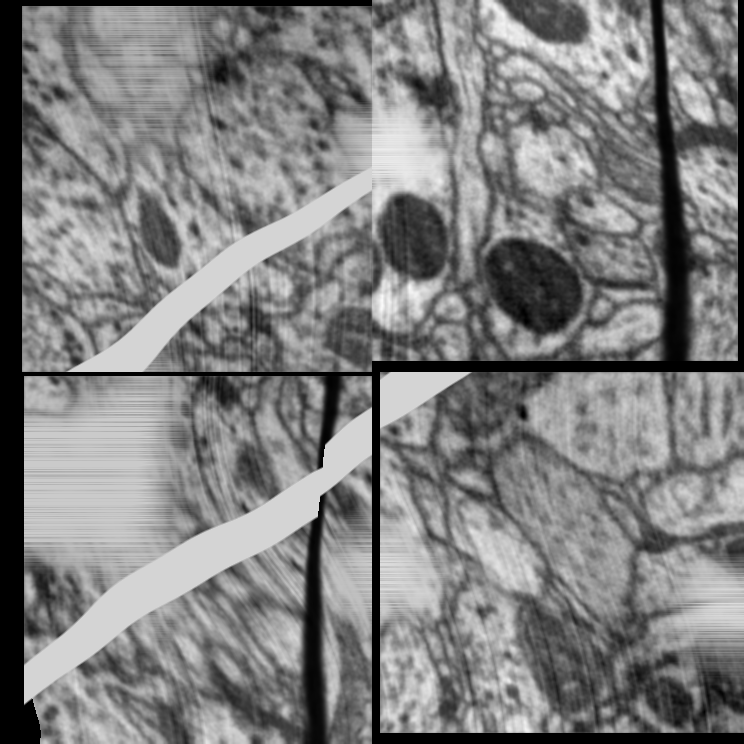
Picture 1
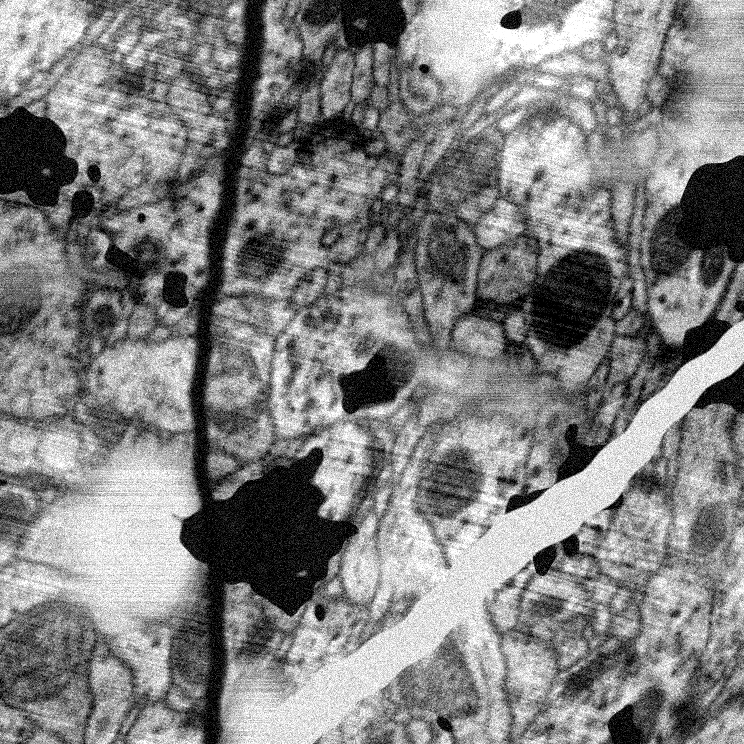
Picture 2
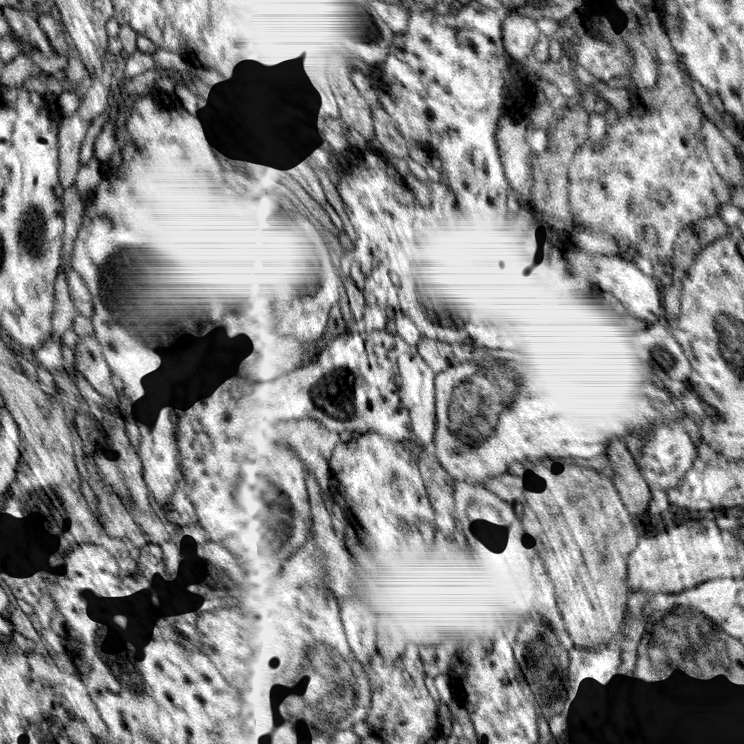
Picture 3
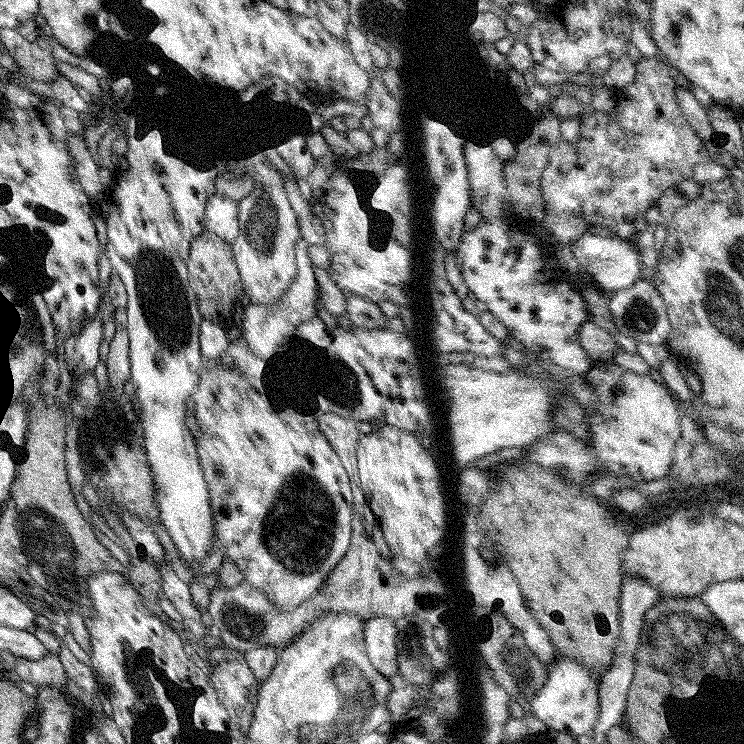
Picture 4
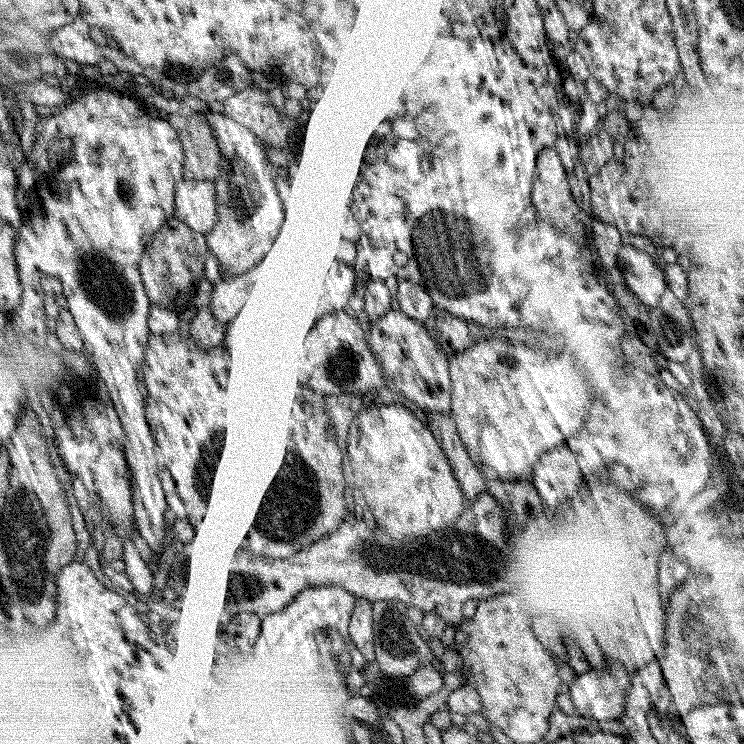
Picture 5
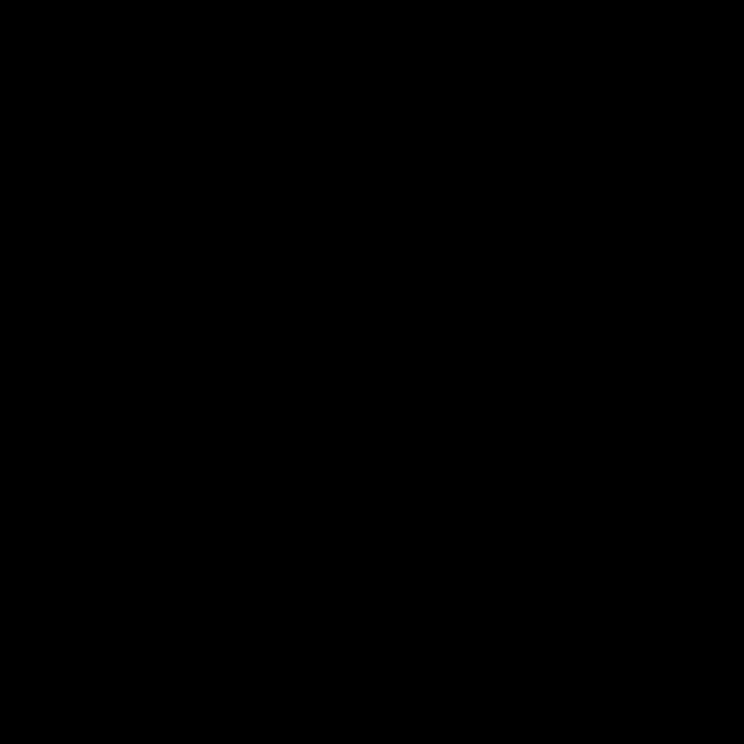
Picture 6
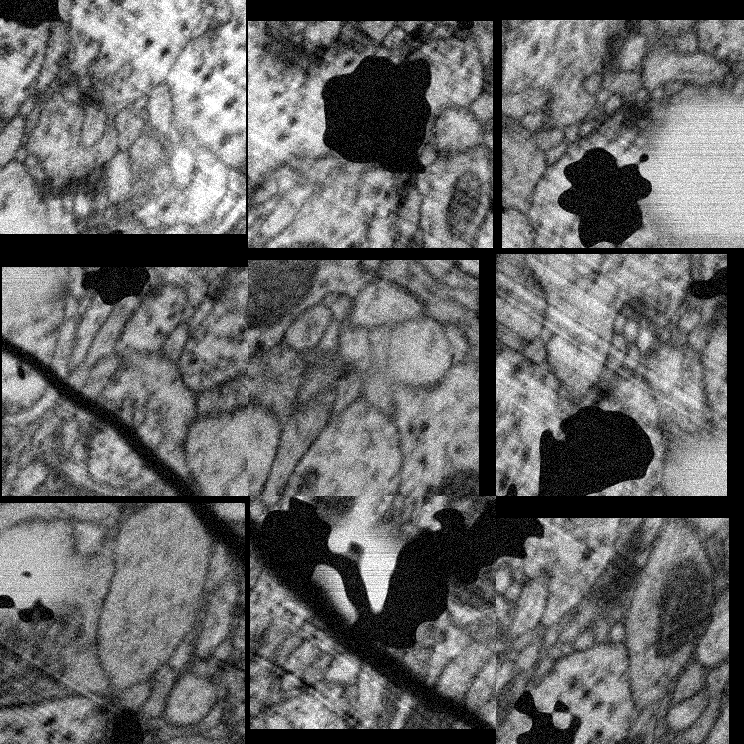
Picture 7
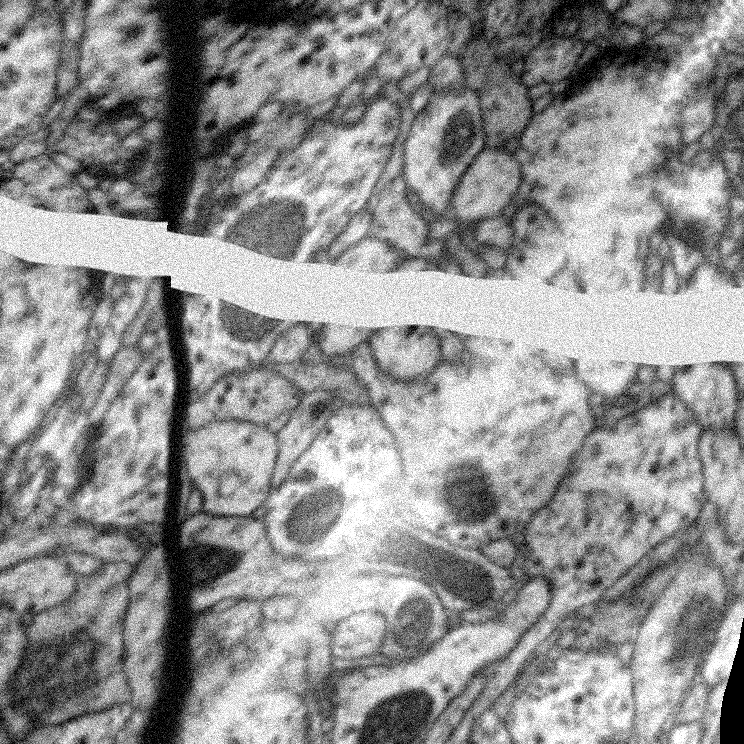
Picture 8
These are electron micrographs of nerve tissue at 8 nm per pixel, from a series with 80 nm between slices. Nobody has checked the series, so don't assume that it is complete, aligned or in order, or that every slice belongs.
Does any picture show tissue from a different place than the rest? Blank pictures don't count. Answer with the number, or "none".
none

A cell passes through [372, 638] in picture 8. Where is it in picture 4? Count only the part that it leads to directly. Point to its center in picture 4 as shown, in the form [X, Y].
[380, 635]

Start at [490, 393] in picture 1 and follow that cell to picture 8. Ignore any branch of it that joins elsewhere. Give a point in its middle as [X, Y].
[232, 460]

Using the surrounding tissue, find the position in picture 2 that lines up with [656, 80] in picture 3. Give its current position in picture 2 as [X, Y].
[98, 64]

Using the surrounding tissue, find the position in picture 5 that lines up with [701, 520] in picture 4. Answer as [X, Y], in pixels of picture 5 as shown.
[726, 537]

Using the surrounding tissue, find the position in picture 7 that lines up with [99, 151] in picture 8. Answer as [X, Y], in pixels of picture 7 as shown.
[68, 149]

